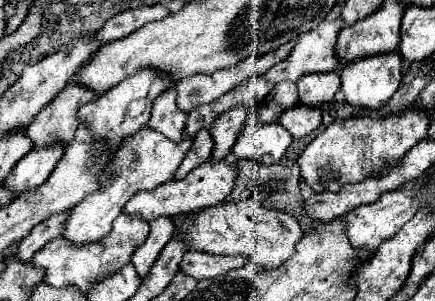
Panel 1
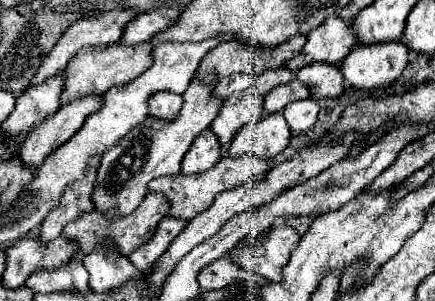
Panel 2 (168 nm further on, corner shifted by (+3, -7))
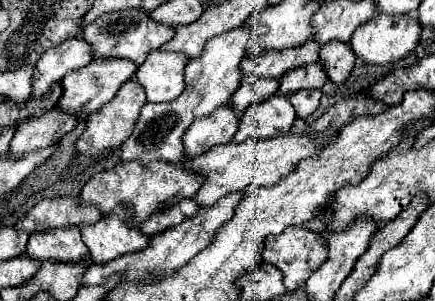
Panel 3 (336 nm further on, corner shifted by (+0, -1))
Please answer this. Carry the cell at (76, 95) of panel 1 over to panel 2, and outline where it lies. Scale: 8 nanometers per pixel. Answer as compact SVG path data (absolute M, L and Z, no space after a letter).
M115 43L105 51L81 51L81 55L77 55L77 59L73 59L73 63L69 63L69 67L63 71L63 93L59 105L67 105L87 95L103 95L111 87L123 87L125 83L131 83L137 75L141 75L141 71L145 71L145 67L149 67L149 51L149 43L133 47Z

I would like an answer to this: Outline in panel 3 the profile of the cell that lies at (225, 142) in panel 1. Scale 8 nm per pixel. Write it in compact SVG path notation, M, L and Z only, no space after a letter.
M254 77L254 81L246 79L240 83L238 91L232 95L230 103L234 111L242 115L244 109L248 109L248 105L256 101L264 101L266 97L272 97L278 91L278 87L280 87L280 79L274 79L274 77Z

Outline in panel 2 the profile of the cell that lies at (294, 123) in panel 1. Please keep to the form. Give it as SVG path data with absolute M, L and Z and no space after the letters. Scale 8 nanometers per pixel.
M313 99L289 103L289 107L285 107L285 111L283 111L293 135L309 131L317 123L317 113L319 113L319 105Z

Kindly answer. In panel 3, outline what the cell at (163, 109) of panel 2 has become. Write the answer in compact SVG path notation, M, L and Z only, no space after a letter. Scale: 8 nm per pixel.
M154 49L140 65L136 77L146 89L150 103L172 101L184 91L184 67L190 59L184 53Z

